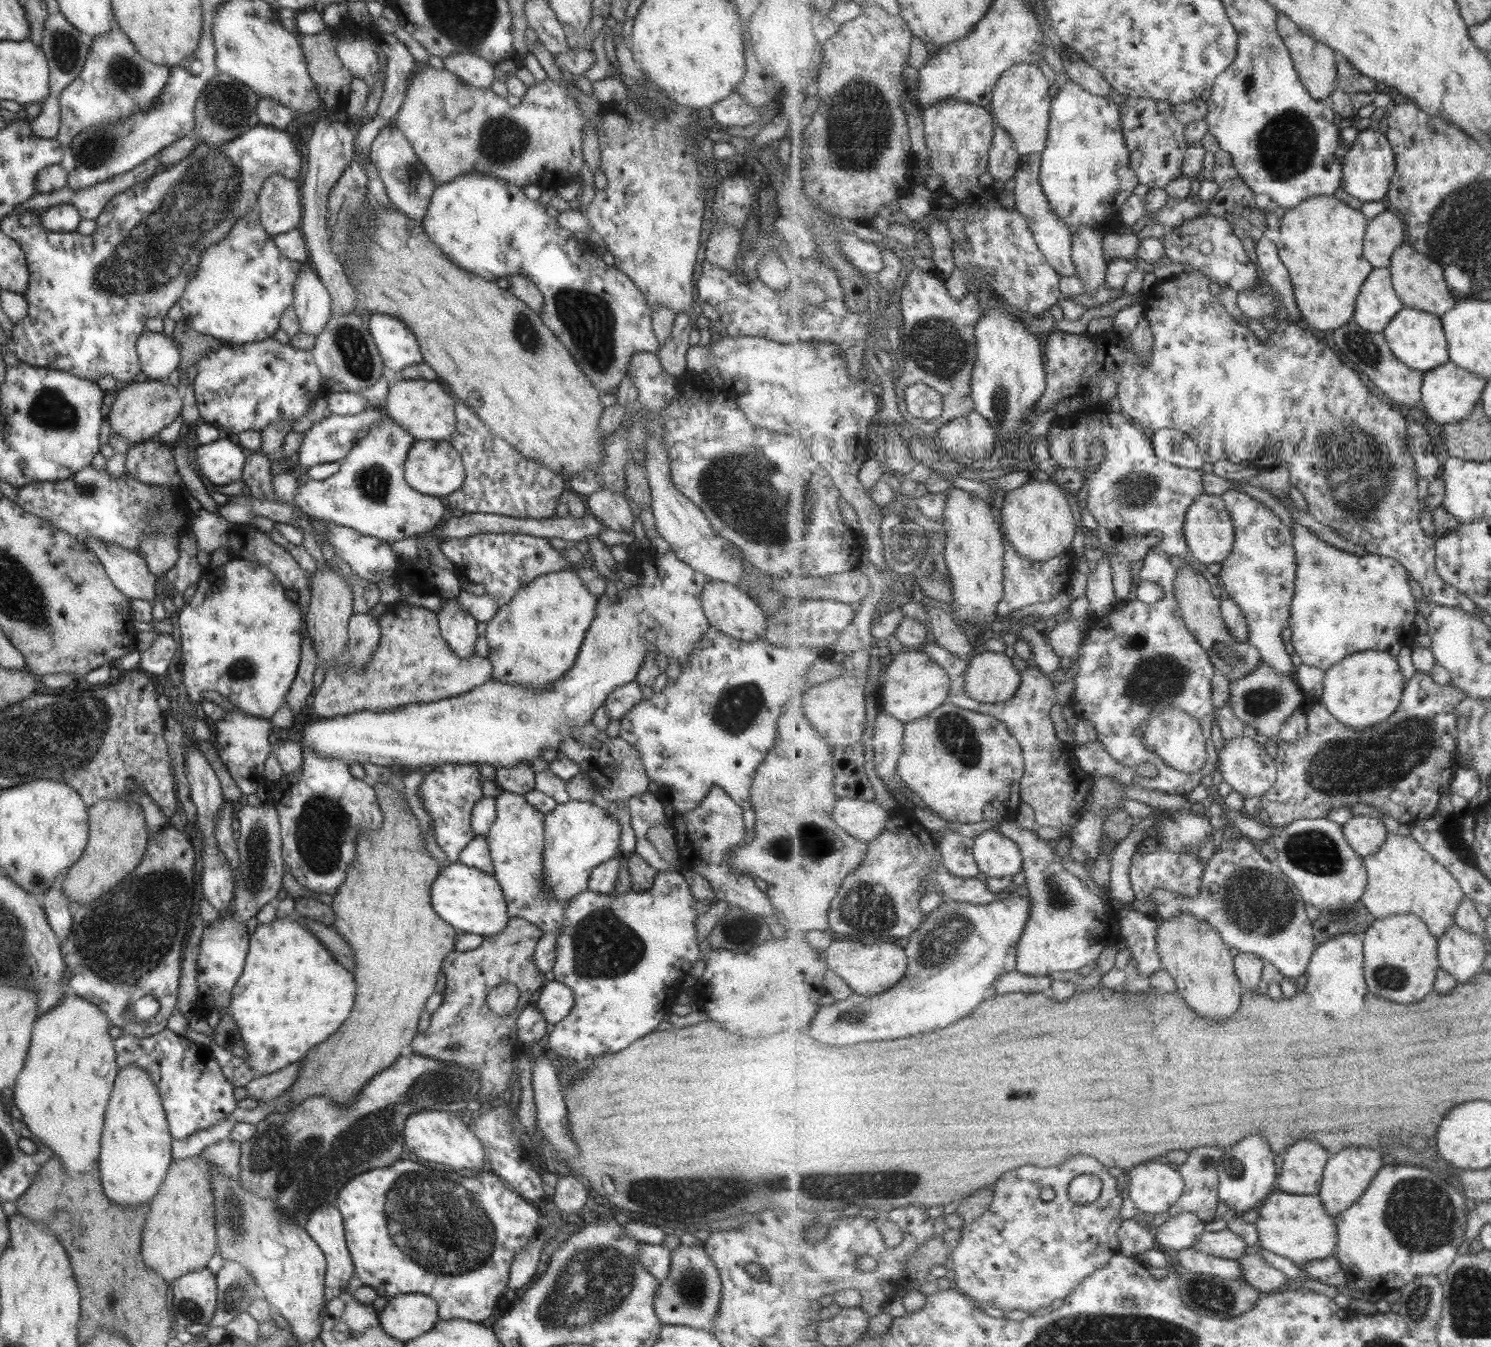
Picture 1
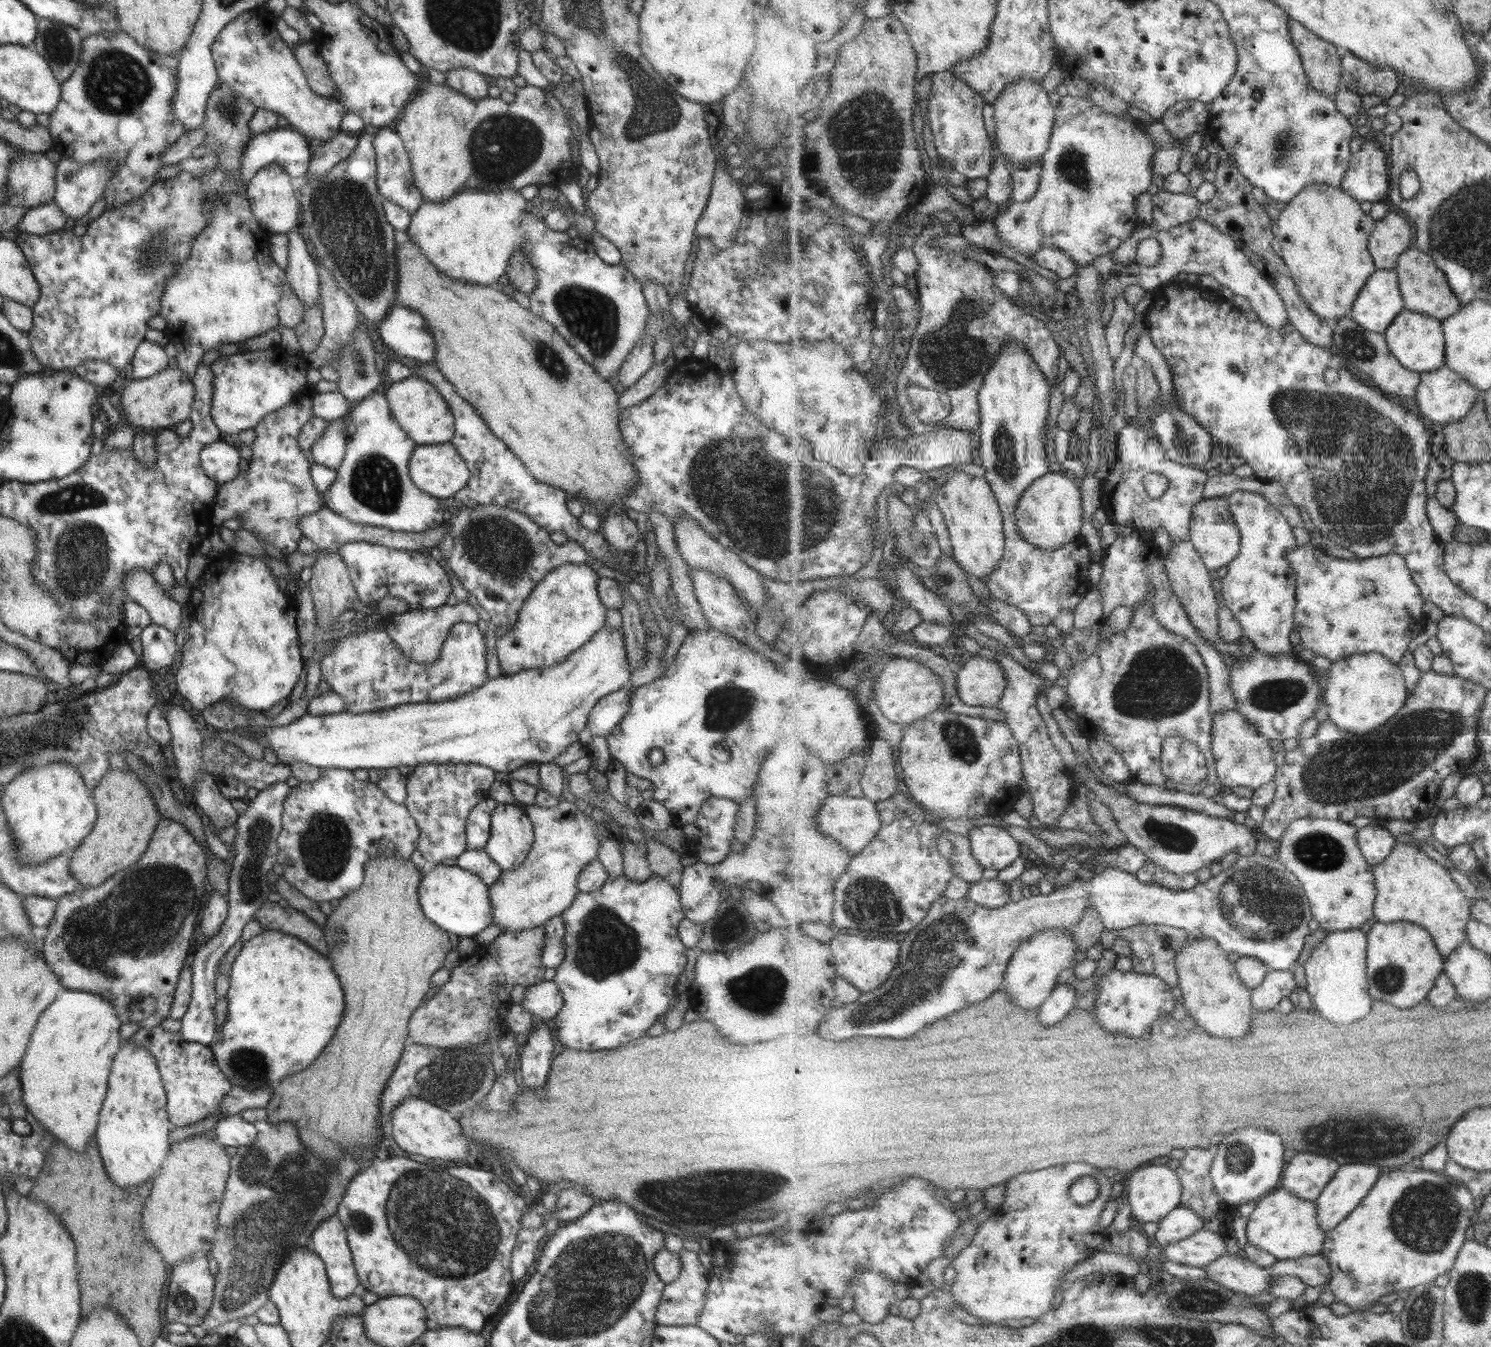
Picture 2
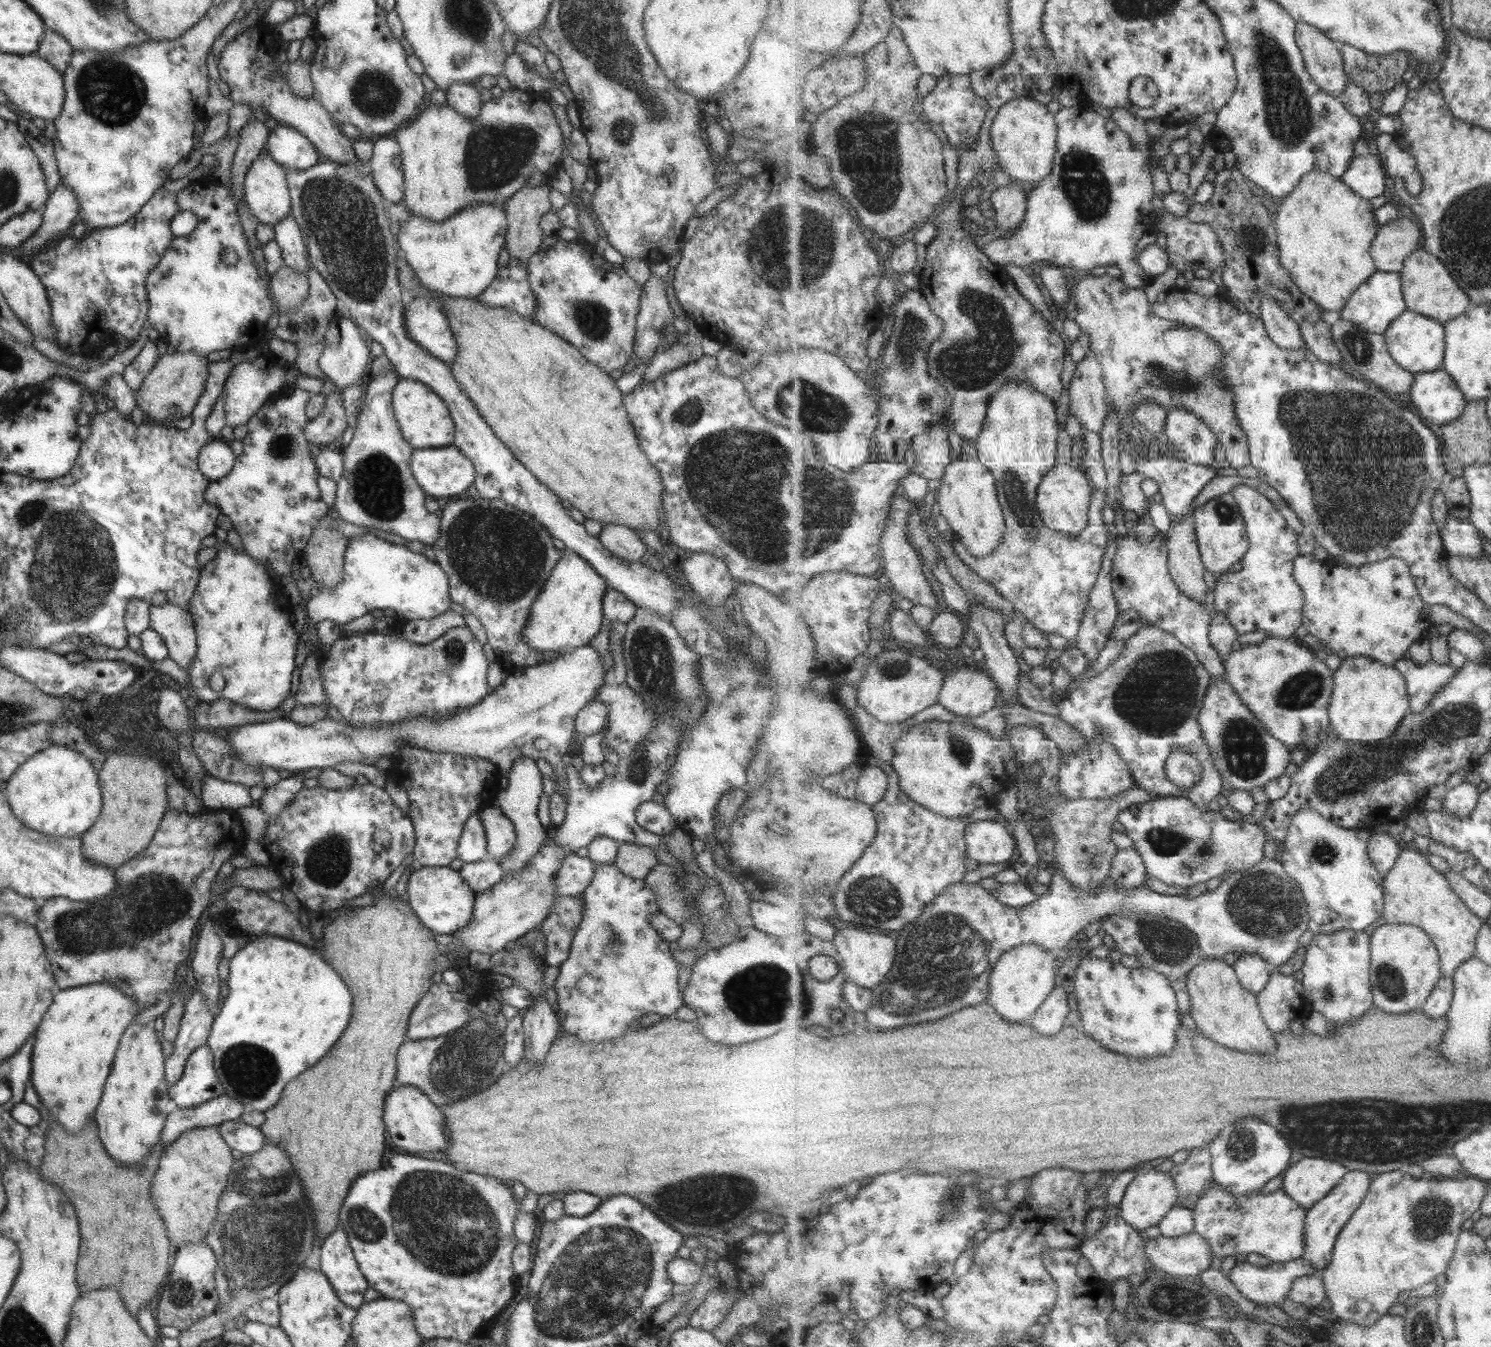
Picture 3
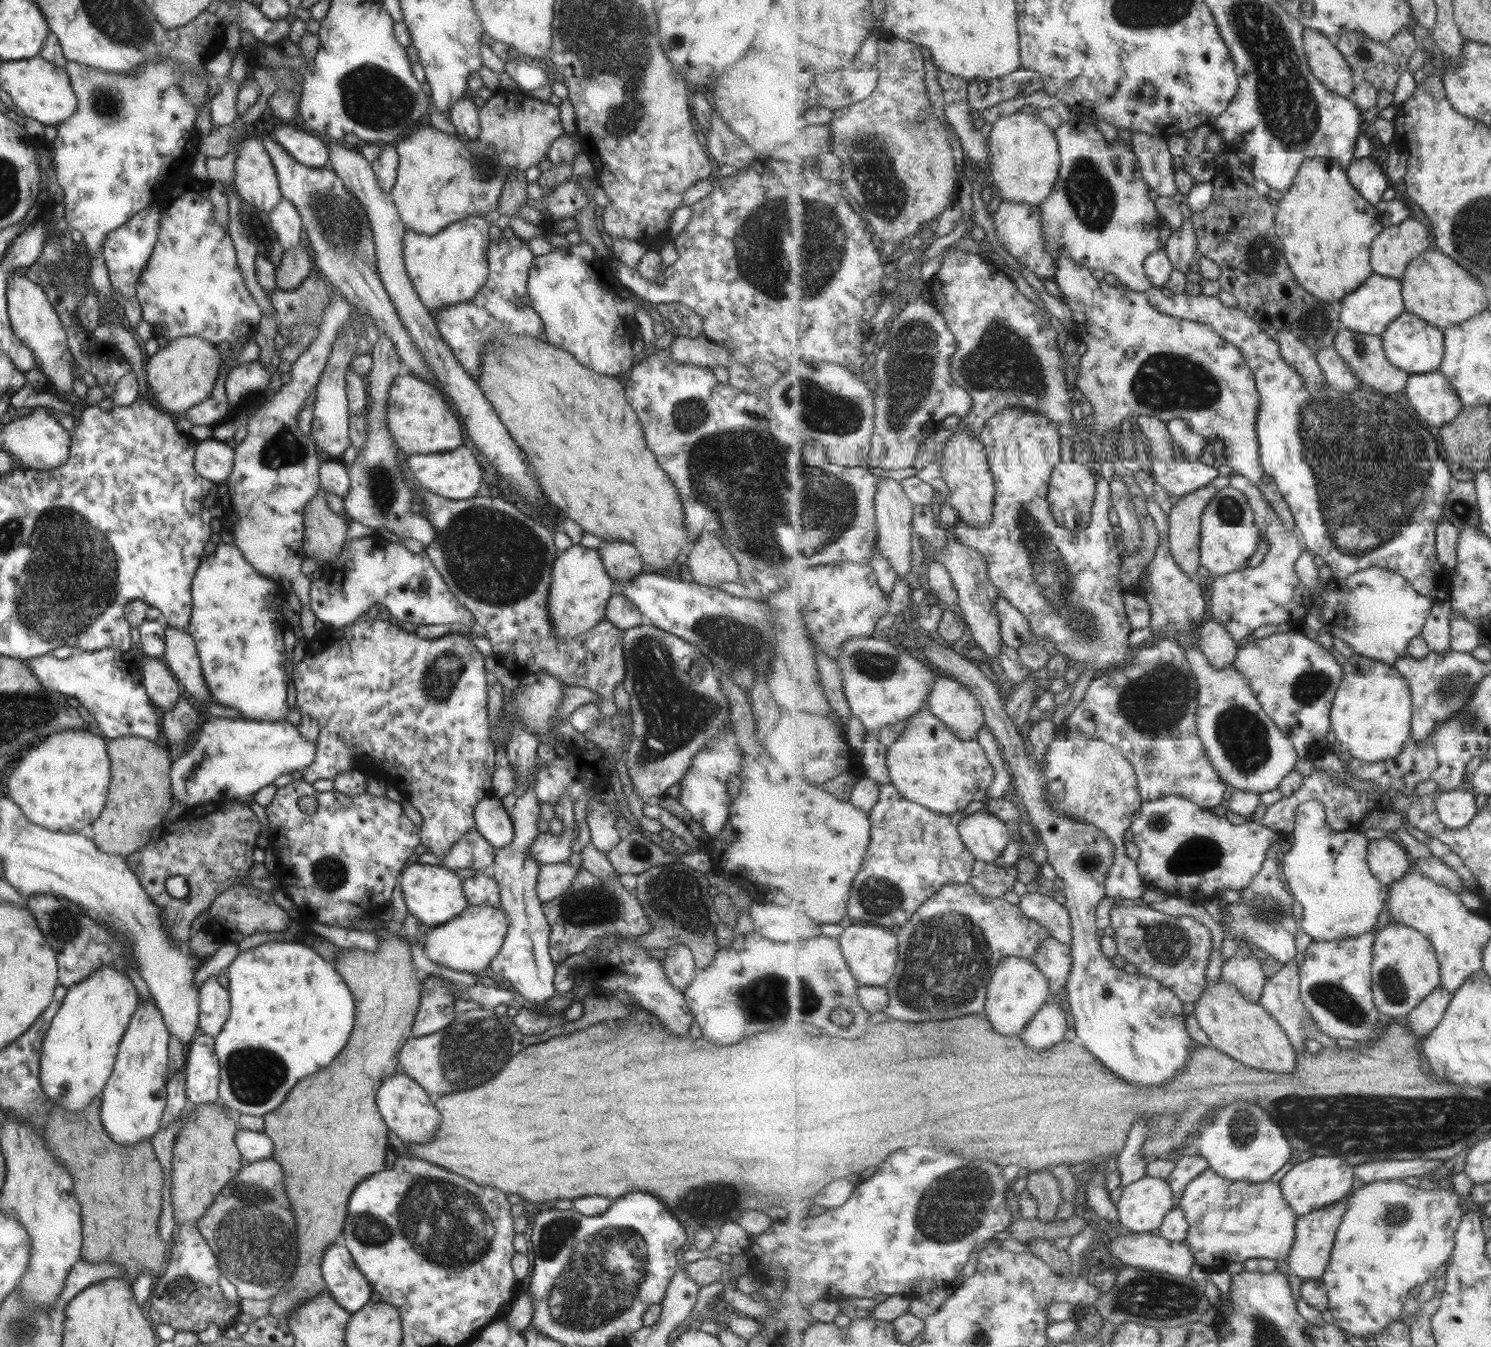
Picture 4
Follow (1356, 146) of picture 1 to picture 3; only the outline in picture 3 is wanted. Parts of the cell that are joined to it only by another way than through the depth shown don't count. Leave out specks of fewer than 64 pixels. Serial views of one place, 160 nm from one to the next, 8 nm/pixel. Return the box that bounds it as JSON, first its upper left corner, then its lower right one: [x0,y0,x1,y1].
[1341,152,1390,200]

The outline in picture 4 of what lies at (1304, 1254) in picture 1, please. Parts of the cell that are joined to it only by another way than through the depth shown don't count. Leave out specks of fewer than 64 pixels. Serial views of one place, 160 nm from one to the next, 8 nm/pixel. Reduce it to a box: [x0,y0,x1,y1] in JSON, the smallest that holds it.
[1177,1168,1296,1270]

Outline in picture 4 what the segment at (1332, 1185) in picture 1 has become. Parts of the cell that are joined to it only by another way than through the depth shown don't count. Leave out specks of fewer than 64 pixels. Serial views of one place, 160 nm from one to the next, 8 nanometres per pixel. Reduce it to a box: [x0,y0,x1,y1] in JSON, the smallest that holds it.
[1287,1198,1348,1280]

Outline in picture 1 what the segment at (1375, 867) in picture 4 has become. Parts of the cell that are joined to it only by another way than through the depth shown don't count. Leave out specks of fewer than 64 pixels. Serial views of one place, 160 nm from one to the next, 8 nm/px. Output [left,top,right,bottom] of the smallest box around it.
[1344,815,1389,858]

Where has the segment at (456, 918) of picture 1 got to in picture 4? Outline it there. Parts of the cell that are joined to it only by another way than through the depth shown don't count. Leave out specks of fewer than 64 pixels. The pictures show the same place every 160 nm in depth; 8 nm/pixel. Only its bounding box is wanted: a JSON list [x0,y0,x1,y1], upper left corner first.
[399,863,467,926]

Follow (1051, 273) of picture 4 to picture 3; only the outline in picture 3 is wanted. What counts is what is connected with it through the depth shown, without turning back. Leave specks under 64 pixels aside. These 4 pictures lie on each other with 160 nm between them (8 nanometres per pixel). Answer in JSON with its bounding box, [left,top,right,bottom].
[991,185,1029,233]

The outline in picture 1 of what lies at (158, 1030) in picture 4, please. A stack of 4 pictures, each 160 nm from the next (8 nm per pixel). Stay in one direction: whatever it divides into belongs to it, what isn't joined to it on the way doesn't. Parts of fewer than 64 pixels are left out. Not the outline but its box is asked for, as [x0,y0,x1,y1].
[97,1064,172,1208]

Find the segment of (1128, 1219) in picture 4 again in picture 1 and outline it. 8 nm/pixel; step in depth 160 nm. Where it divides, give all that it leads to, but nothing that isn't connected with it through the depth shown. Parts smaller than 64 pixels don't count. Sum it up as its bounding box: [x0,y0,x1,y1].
[1126,1161,1185,1214]

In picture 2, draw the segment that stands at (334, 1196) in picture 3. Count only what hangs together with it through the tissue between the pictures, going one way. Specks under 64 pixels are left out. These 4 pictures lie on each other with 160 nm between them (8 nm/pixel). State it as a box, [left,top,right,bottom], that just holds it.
[264,856,455,1164]

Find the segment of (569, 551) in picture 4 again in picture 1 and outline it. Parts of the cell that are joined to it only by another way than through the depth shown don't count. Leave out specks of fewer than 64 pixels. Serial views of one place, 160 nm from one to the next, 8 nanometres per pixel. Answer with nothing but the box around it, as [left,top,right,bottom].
[485,570,600,690]

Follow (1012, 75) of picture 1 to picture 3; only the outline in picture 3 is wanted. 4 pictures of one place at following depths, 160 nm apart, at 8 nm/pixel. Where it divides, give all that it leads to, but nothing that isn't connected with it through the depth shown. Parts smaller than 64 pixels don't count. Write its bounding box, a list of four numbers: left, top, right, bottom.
[992,97,1058,190]

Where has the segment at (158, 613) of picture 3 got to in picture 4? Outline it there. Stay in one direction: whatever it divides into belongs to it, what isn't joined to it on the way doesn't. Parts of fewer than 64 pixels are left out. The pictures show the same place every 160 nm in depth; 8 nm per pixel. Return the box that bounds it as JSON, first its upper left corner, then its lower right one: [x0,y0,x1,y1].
[161,624,211,701]

